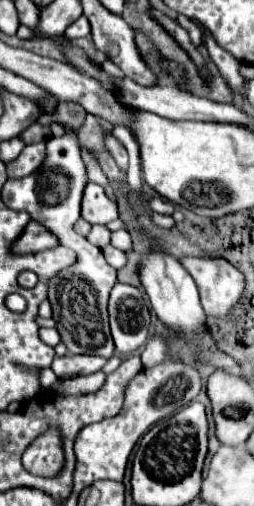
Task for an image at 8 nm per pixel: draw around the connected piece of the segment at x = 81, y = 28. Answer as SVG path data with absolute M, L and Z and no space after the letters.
M79 17L73 25L69 25L67 27L67 31L65 31L65 37L67 39L75 39L75 37L85 37L85 35L89 35L89 21L87 21L87 17Z

